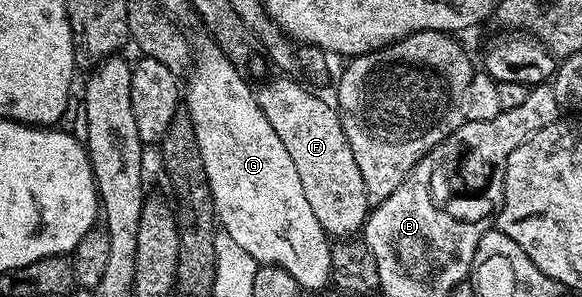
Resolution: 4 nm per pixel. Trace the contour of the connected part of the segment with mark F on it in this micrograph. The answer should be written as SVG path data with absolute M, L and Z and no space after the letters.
M276 76L265 84L261 90L255 91L262 112L266 112L266 120L270 120L270 128L278 132L278 140L282 140L286 152L290 152L290 160L294 160L294 168L298 168L298 180L302 180L302 188L306 192L306 201L314 216L318 216L318 224L333 239L348 240L359 235L364 229L364 221L370 213L368 193L362 184L362 172L358 172L358 164L354 160L354 152L350 152L350 140L346 140L346 132L340 123L340 115L331 101L323 102L316 94L311 94L292 76Z

